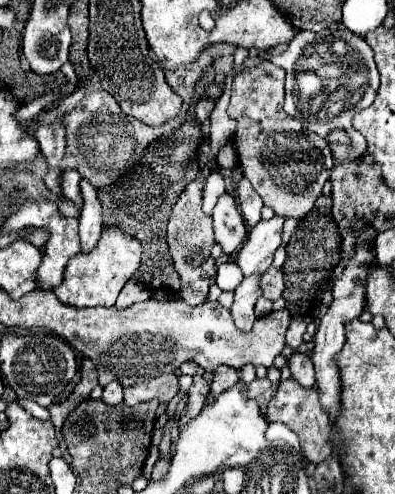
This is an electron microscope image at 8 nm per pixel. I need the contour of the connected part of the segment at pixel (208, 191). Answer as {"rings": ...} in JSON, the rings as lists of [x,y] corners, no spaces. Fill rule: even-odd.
{"rings":[[[213,169],[209,179],[207,179],[207,183],[205,183],[205,191],[203,191],[203,211],[207,215],[211,215],[217,199],[223,193],[225,193],[225,179],[223,179],[223,175],[217,169]]]}

